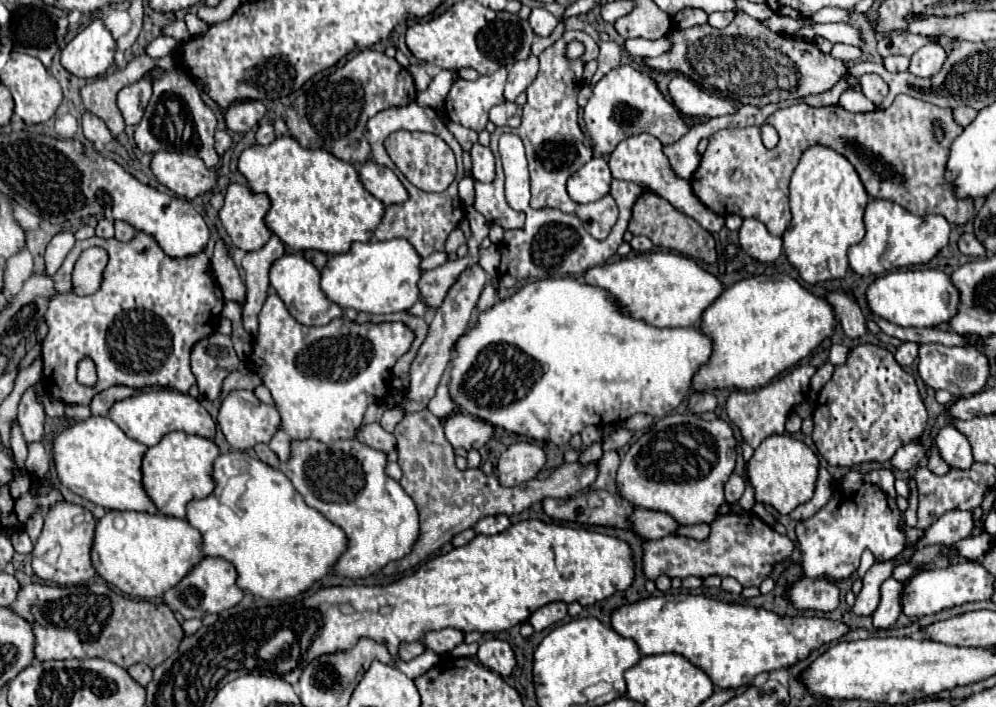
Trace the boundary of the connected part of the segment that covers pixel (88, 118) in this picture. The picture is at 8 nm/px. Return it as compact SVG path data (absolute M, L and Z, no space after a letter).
M84 112L82 116L82 130L84 130L84 136L92 142L100 140L100 142L110 142L112 140L112 134L110 130L106 128L106 124L102 120L98 120L98 116L94 116L92 112Z

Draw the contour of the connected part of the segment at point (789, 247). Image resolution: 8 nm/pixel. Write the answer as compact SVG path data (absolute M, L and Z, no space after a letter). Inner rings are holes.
M814 144L804 150L790 180L792 222L782 240L788 260L800 270L800 276L806 282L814 284L842 278L846 274L846 250L848 246L858 244L866 234L862 220L866 204L868 192L856 168L840 152L822 144Z

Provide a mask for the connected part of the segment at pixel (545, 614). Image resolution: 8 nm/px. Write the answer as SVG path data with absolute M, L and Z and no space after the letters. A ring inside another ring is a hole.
M552 602L552 604L538 608L528 620L536 632L542 632L544 628L560 622L564 616L566 616L566 604L564 602Z

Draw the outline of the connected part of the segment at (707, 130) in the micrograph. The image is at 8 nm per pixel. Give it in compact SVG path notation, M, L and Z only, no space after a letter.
M742 108L736 116L722 116L722 118L712 118L708 122L702 122L698 126L692 126L688 130L686 136L682 136L678 142L664 146L666 158L670 162L672 172L678 178L690 180L692 172L698 168L700 156L696 154L696 146L702 140L702 136L710 136L714 132L718 132L720 128L730 128L730 126L740 126L740 122L744 122L744 118L748 118L748 108Z

